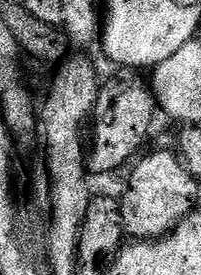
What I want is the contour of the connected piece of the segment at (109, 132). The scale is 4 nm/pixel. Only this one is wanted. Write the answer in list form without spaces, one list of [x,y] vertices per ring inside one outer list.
[[[122,68],[117,73],[118,78],[112,79],[107,86],[105,83],[104,105],[96,114],[98,127],[94,130],[94,142],[92,138],[92,145],[88,150],[88,170],[91,175],[110,174],[113,170],[120,169],[126,161],[129,163],[143,149],[141,146],[150,134],[150,125],[154,122],[154,114],[156,115],[153,89],[134,78],[133,69]]]

